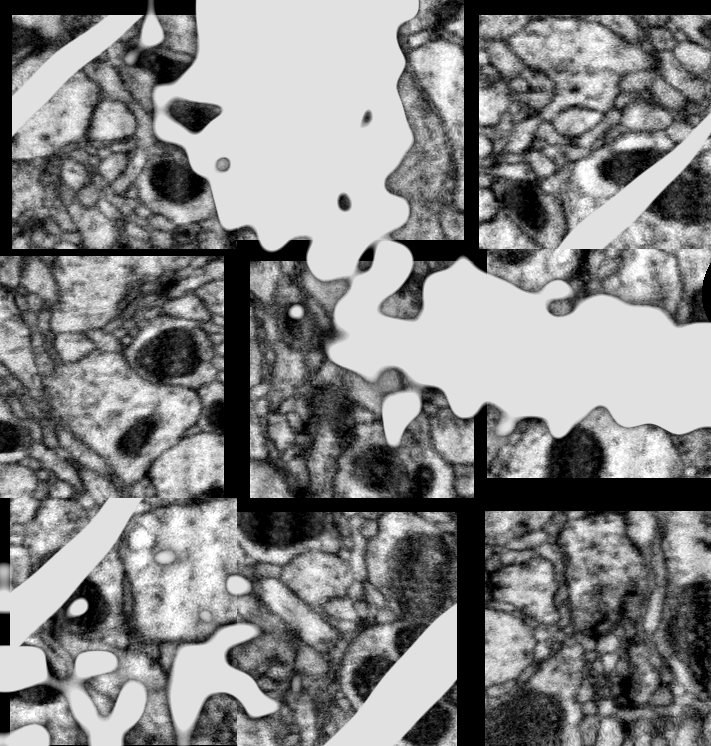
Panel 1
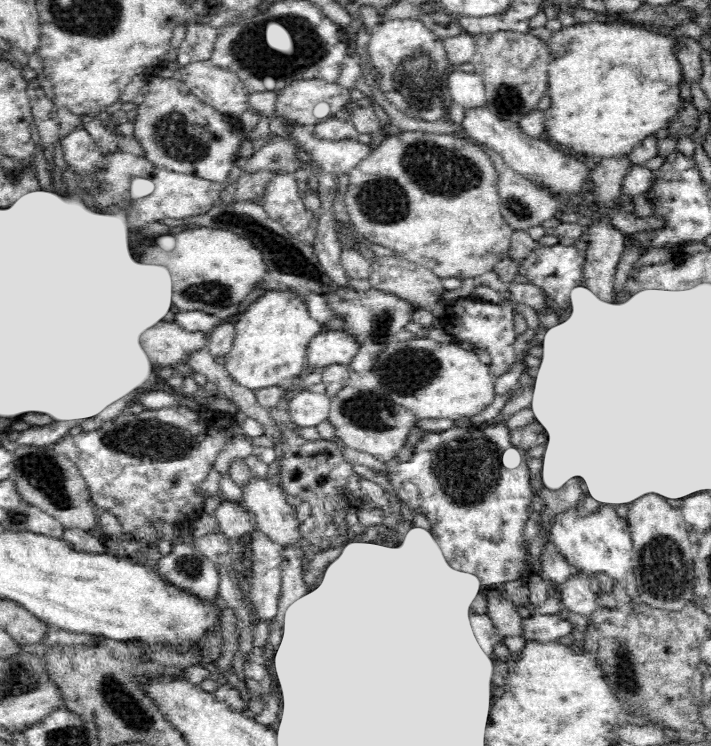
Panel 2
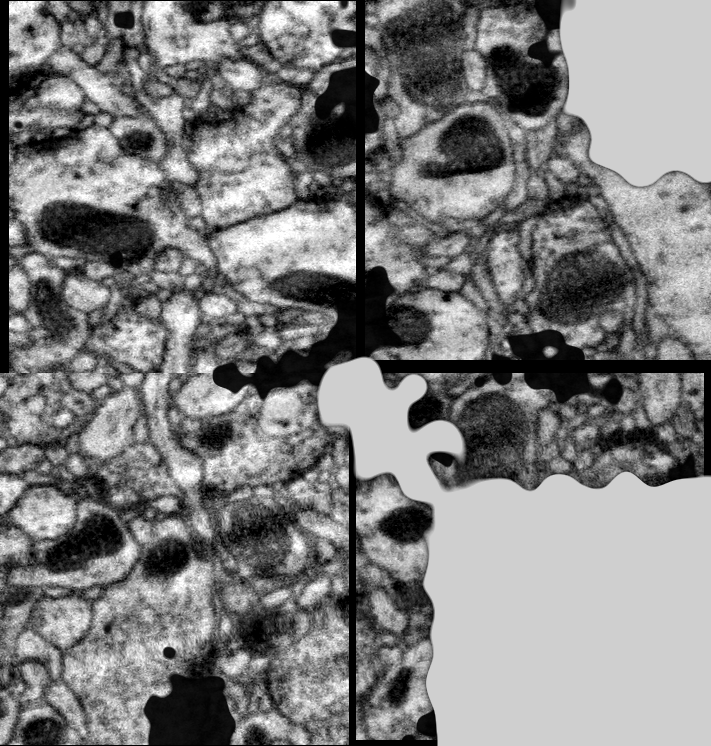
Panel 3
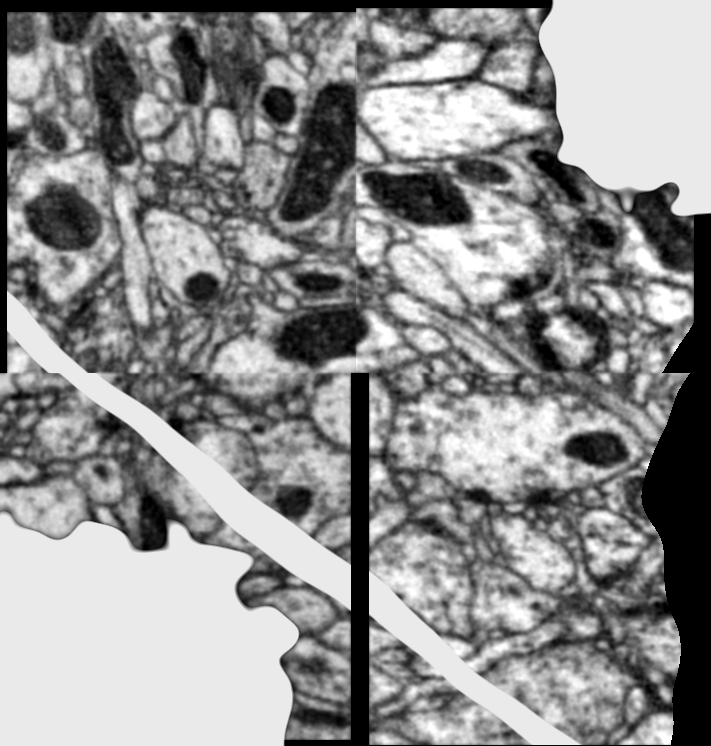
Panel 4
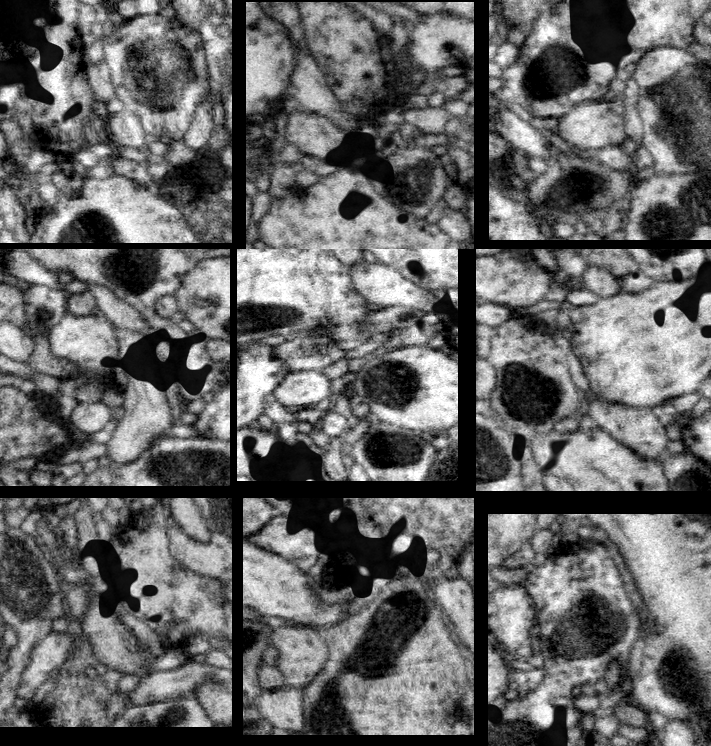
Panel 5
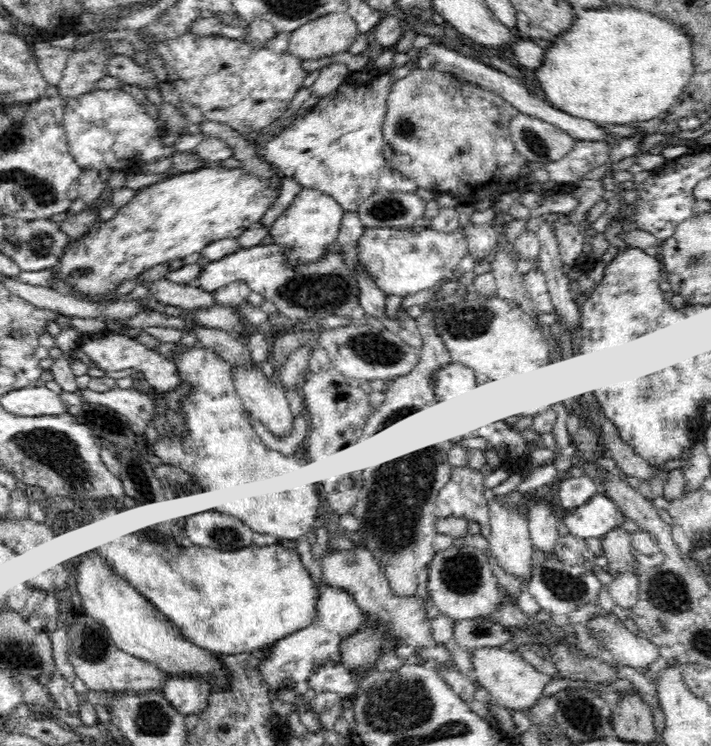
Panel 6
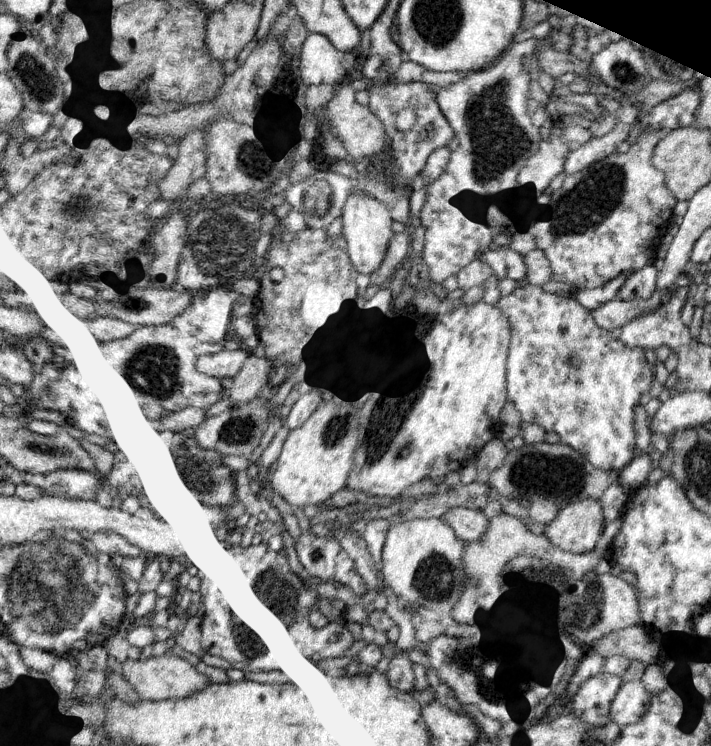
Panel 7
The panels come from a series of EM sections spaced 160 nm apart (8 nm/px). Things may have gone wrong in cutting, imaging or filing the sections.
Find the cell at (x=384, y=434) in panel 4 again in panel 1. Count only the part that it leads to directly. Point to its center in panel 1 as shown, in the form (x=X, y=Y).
(x=57, y=113)

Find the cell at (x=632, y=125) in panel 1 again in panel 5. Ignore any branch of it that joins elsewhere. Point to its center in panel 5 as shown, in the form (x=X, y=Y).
(x=147, y=414)

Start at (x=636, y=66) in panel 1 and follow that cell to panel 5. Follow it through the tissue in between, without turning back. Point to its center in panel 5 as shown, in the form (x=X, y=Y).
(x=90, y=341)

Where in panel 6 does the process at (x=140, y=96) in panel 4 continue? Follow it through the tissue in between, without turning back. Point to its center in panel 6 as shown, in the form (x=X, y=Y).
(x=601, y=515)

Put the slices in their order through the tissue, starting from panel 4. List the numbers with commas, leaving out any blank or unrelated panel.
4, 6, 2, 1, 5, 3, 7

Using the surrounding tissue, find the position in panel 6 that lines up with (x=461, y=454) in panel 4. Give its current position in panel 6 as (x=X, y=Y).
(x=210, y=198)

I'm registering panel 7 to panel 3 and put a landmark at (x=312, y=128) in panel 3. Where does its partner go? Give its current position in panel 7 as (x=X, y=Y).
(x=557, y=460)

